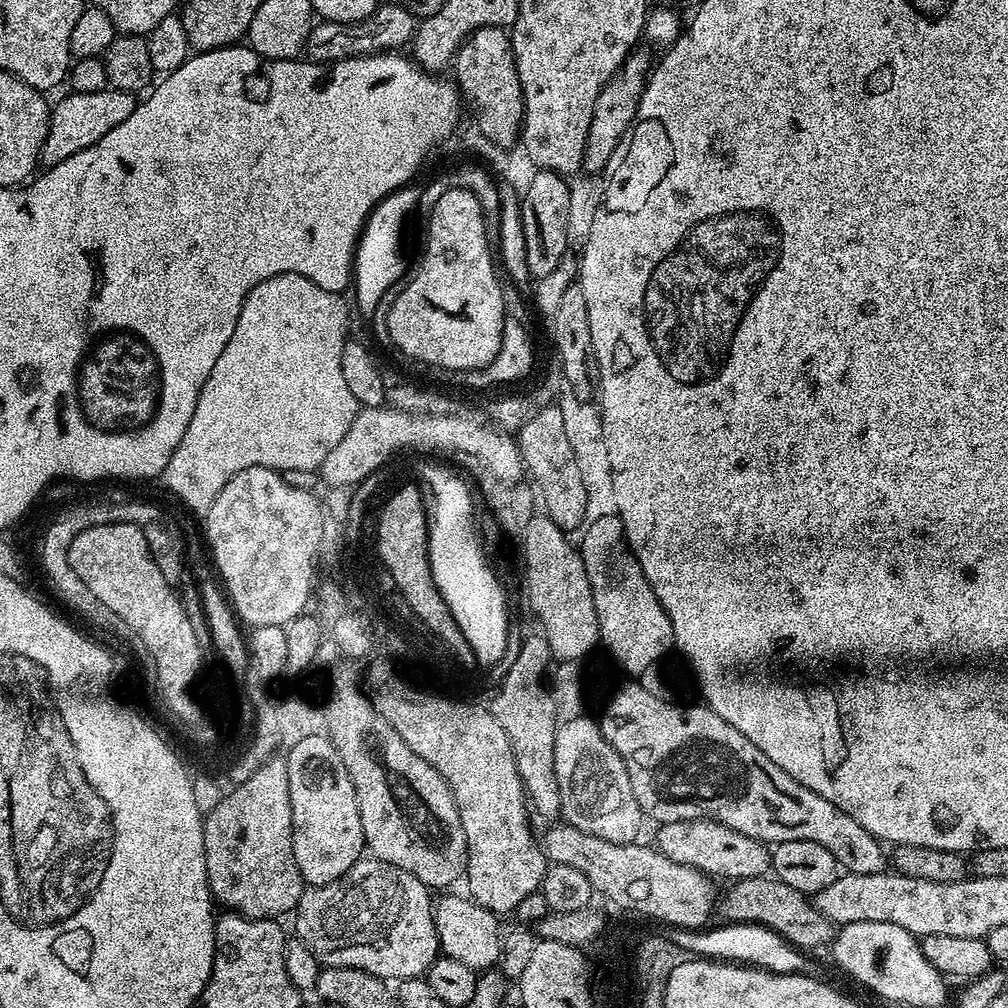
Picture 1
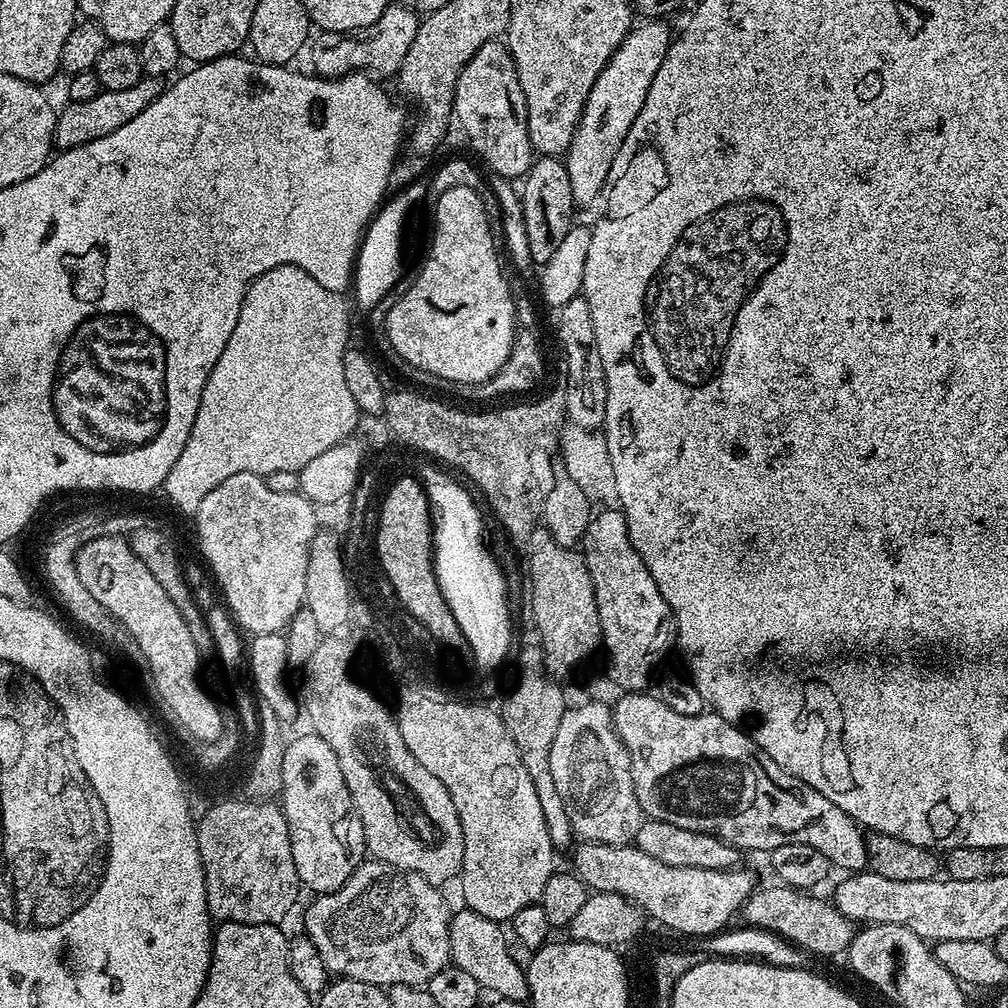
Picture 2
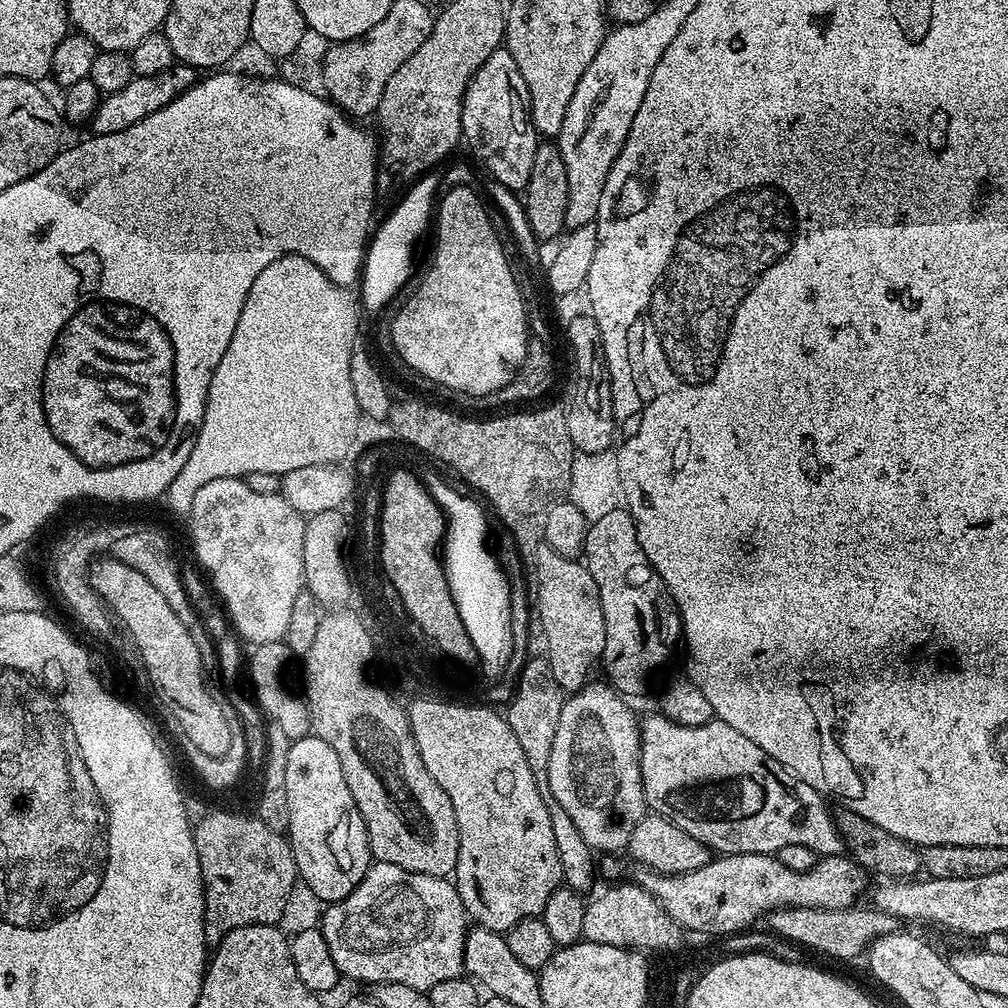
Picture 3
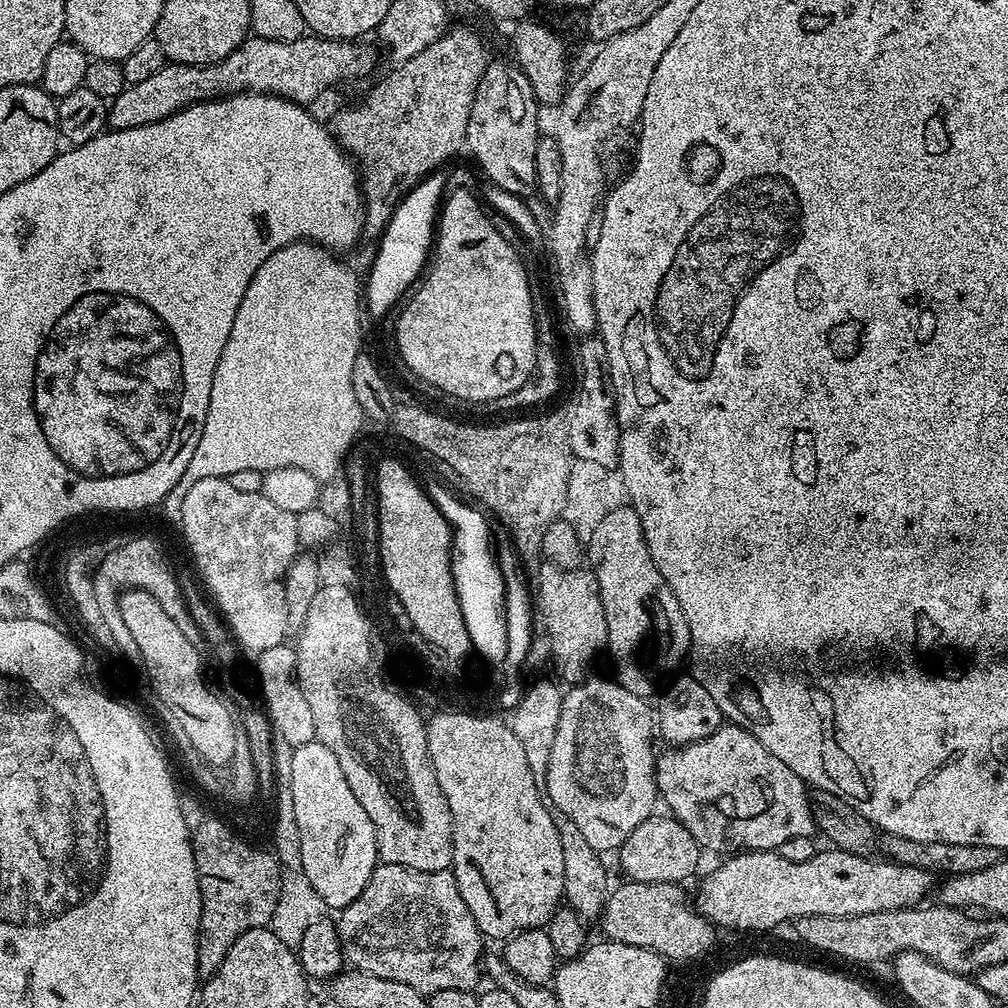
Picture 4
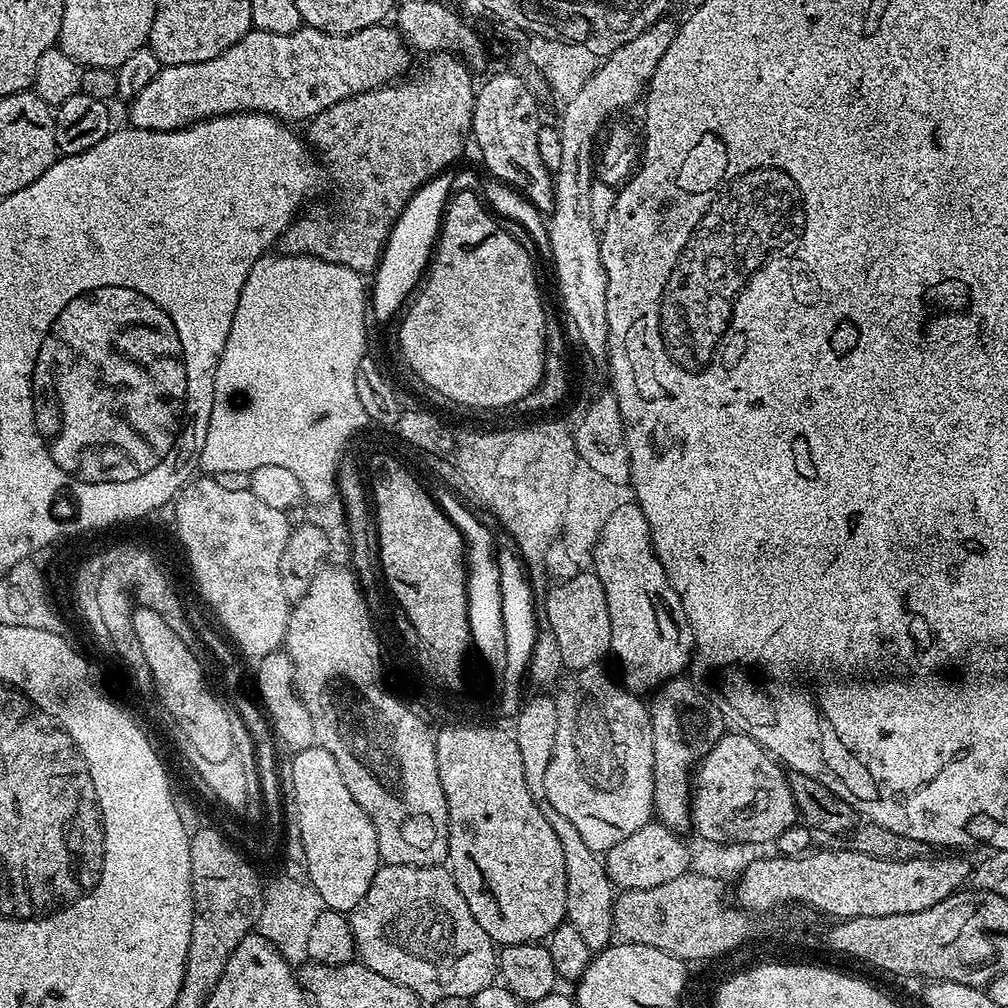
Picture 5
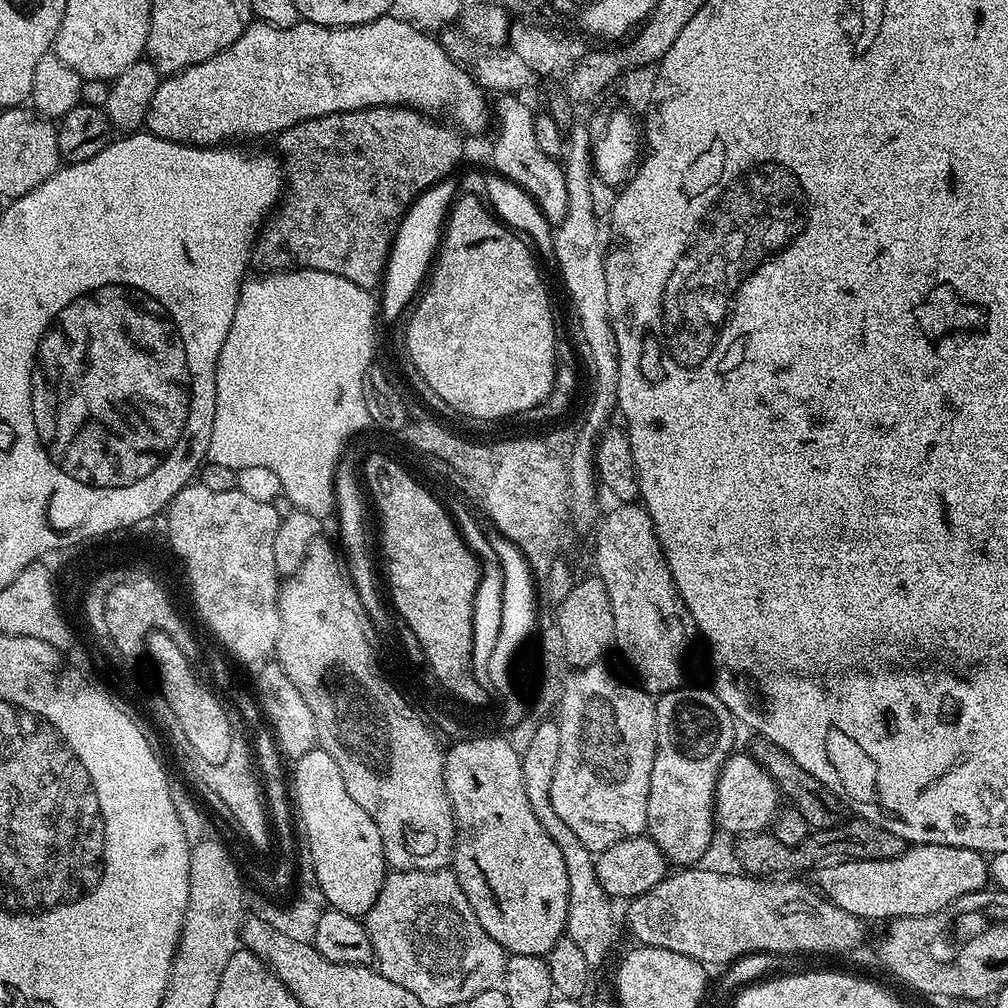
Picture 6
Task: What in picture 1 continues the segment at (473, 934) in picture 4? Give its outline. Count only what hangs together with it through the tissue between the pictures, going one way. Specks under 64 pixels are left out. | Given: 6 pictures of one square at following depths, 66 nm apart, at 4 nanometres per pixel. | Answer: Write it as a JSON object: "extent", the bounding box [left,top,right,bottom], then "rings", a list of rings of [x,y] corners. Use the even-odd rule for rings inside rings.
{"extent":[294,858,441,982],"rings":[[[361,858],[357,864],[350,866],[350,870],[344,875],[343,880],[336,880],[332,884],[318,884],[305,887],[299,902],[294,909],[296,913],[296,931],[295,935],[319,958],[321,965],[329,968],[357,968],[363,972],[374,974],[380,980],[385,982],[399,982],[404,980],[423,977],[429,966],[441,955],[440,938],[436,933],[436,914],[434,911],[433,893],[414,874],[406,870],[398,870],[398,866],[390,866],[386,862],[375,858]]]}

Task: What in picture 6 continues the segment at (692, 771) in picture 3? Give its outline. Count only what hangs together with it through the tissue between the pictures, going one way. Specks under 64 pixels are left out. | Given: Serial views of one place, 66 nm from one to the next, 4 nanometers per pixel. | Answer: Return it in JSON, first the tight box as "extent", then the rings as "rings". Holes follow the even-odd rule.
{"extent":[714,751,782,838],"rings":[[[747,751],[739,752],[729,756],[720,768],[714,793],[714,815],[719,831],[733,832],[736,838],[765,831],[782,804],[782,795],[770,774]]]}

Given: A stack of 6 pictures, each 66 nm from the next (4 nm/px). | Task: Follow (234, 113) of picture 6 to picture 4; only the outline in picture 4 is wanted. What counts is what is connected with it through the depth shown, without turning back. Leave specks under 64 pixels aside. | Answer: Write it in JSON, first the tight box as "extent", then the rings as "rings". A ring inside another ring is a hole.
{"extent":[107,34,376,130],"rings":[[[305,34],[299,40],[291,40],[290,42],[274,42],[273,40],[263,40],[261,36],[253,35],[251,38],[238,45],[231,52],[231,54],[220,60],[216,64],[173,64],[171,62],[165,63],[162,70],[158,70],[154,74],[150,74],[150,78],[142,78],[142,82],[137,84],[129,84],[122,90],[122,94],[118,94],[110,102],[110,107],[107,109],[107,127],[115,130],[118,128],[137,128],[143,124],[150,122],[158,122],[170,118],[176,112],[180,112],[183,108],[188,108],[192,104],[199,104],[202,100],[214,100],[221,96],[230,96],[237,92],[265,92],[267,96],[285,96],[287,100],[293,100],[295,104],[302,104],[305,106],[311,105],[311,100],[316,100],[323,94],[327,88],[332,88],[335,84],[340,84],[343,80],[356,80],[359,76],[368,76],[372,72],[372,67],[376,64],[376,52],[370,45],[364,44],[368,42],[357,42],[355,40],[325,40],[322,36],[315,34]]]}

